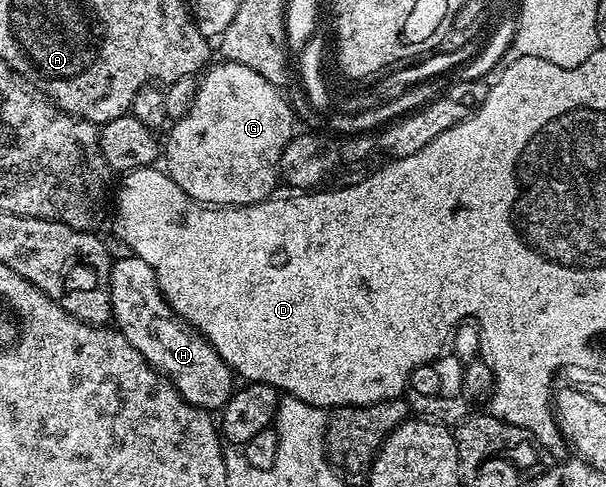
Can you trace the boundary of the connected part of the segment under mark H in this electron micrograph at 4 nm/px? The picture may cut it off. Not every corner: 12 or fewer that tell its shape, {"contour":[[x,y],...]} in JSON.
{"contour":[[112,260],[116,330],[186,403],[216,412],[235,376],[161,296],[151,265]]}

